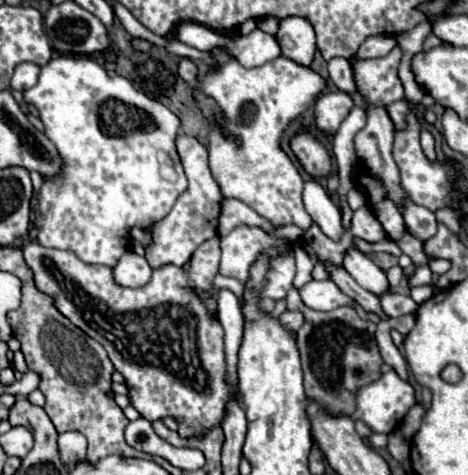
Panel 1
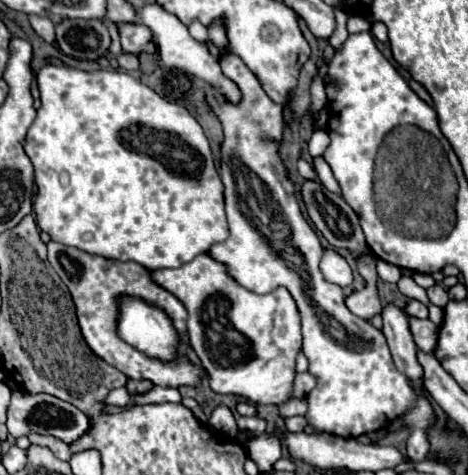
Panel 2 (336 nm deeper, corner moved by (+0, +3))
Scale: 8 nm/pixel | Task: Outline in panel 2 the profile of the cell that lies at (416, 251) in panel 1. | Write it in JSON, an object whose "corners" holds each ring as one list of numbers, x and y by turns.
{"corners":[[433,285,431,289,427,289,427,295,429,295,429,301,433,305,437,305,439,309,445,309,445,305,449,303,449,297,447,297,447,291,439,285]]}

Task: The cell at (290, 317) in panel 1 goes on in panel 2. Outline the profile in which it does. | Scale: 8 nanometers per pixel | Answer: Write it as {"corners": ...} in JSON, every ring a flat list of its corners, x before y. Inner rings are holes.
{"corners":[[197,255,193,261,177,267,177,269,157,269,151,273,153,281,173,293,187,309,187,335,191,347,199,355,207,375,209,385,215,393,223,395,241,395,251,403,271,403,281,405,293,395,293,379,295,379,295,357,301,349,301,317,299,309,285,287,277,287,271,293,257,295,245,287,241,287,227,271,225,263,215,261,211,255],[231,349,239,349,249,353,245,363,233,361]]}

